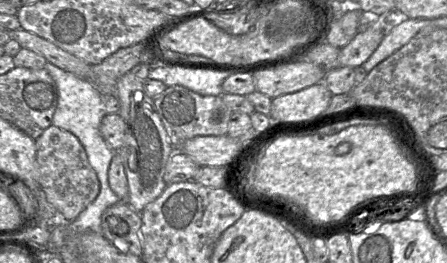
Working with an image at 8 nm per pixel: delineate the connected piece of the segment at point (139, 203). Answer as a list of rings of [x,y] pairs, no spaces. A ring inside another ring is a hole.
[[[130,72],[126,73],[116,83],[116,96],[120,102],[119,114],[125,122],[125,142],[114,152],[119,153],[127,176],[126,202],[133,210],[141,213],[166,188],[164,169],[175,148],[155,110],[153,99],[150,99],[145,91],[143,81]]]

